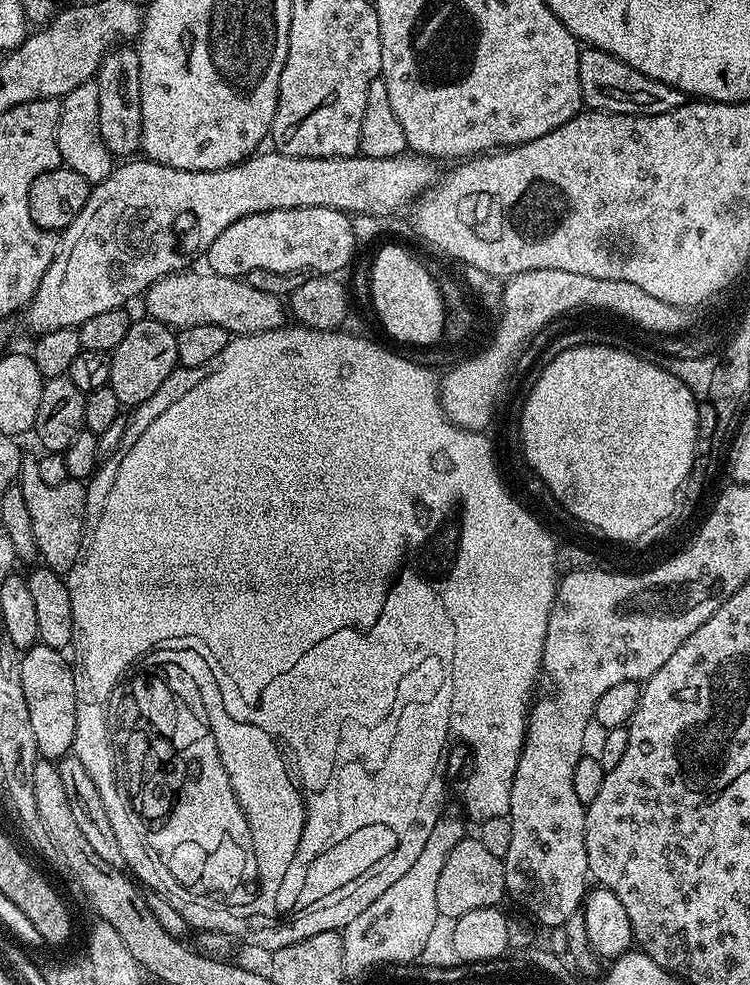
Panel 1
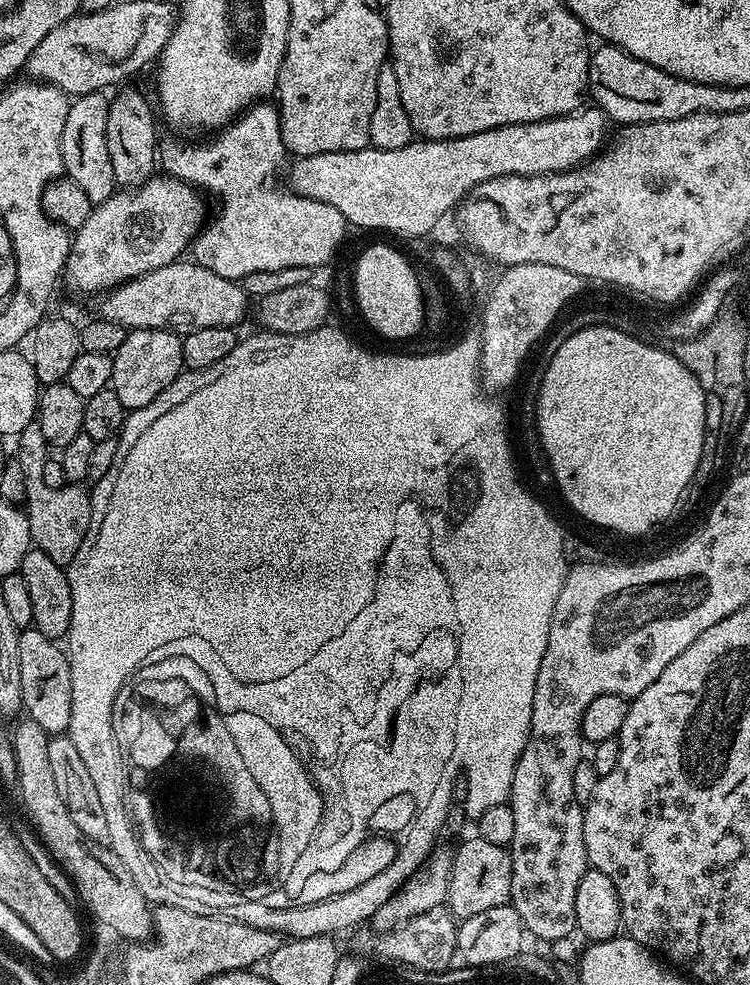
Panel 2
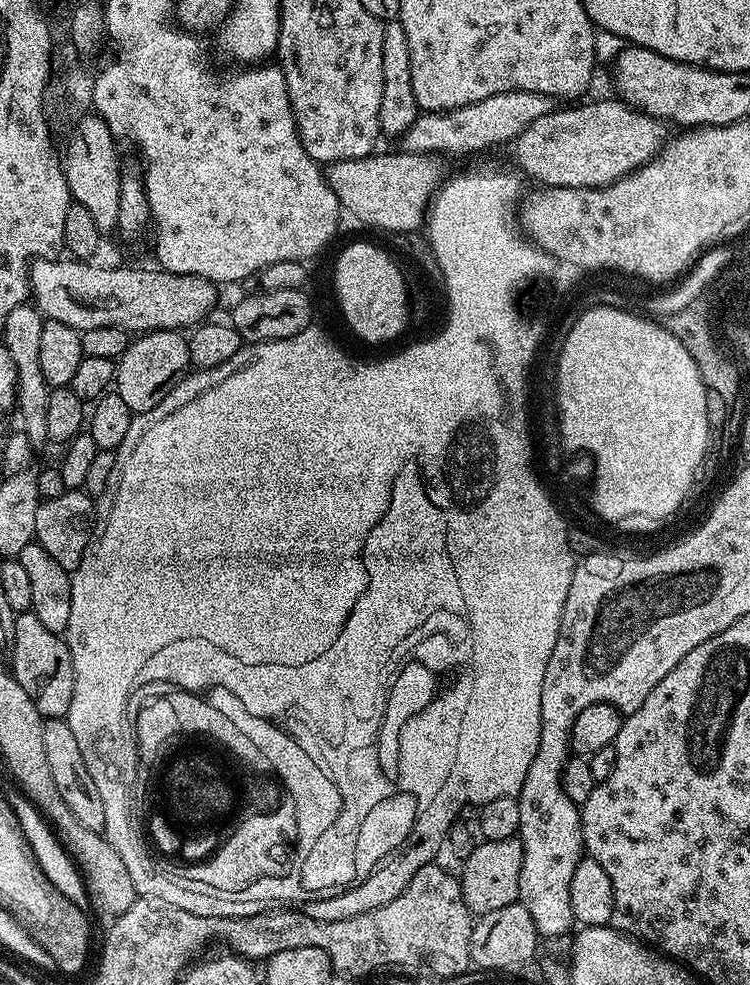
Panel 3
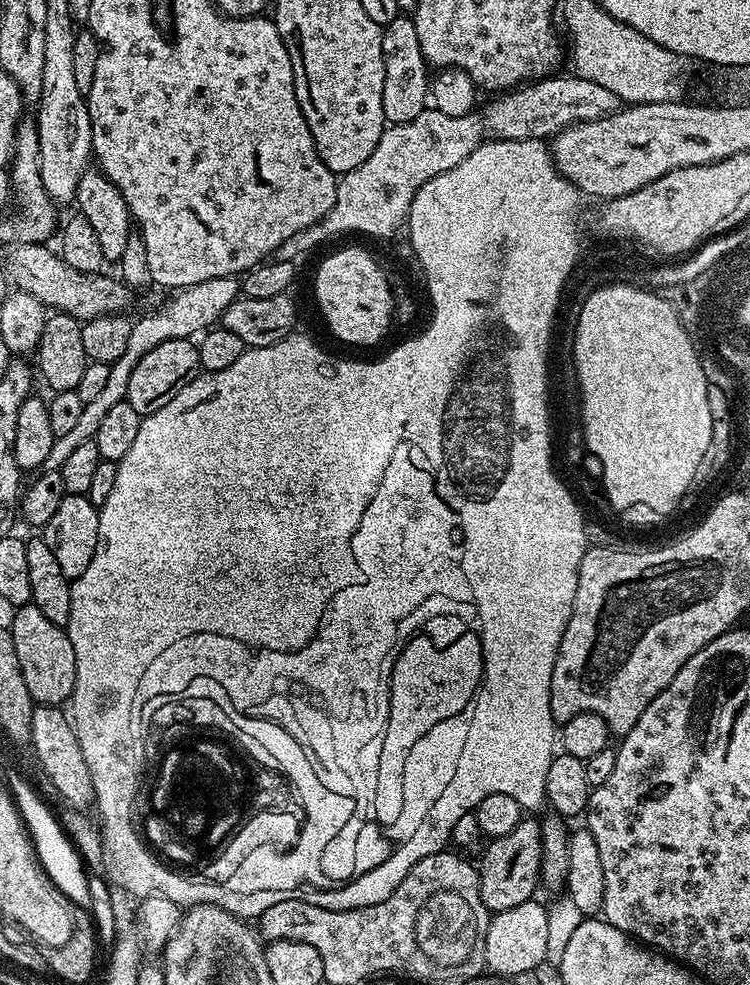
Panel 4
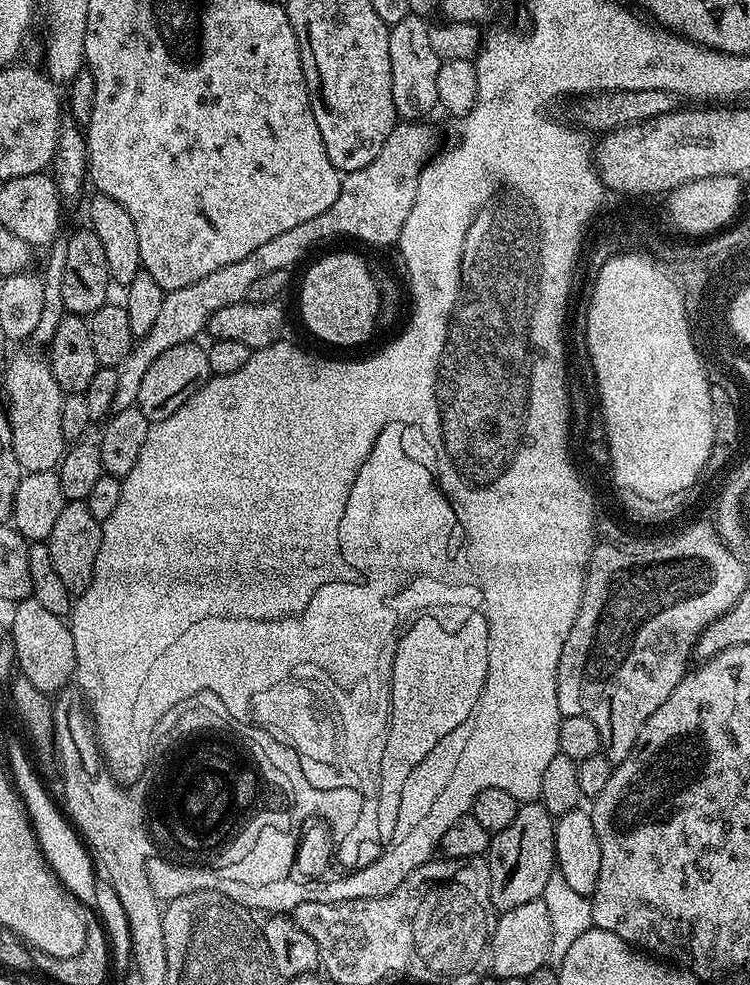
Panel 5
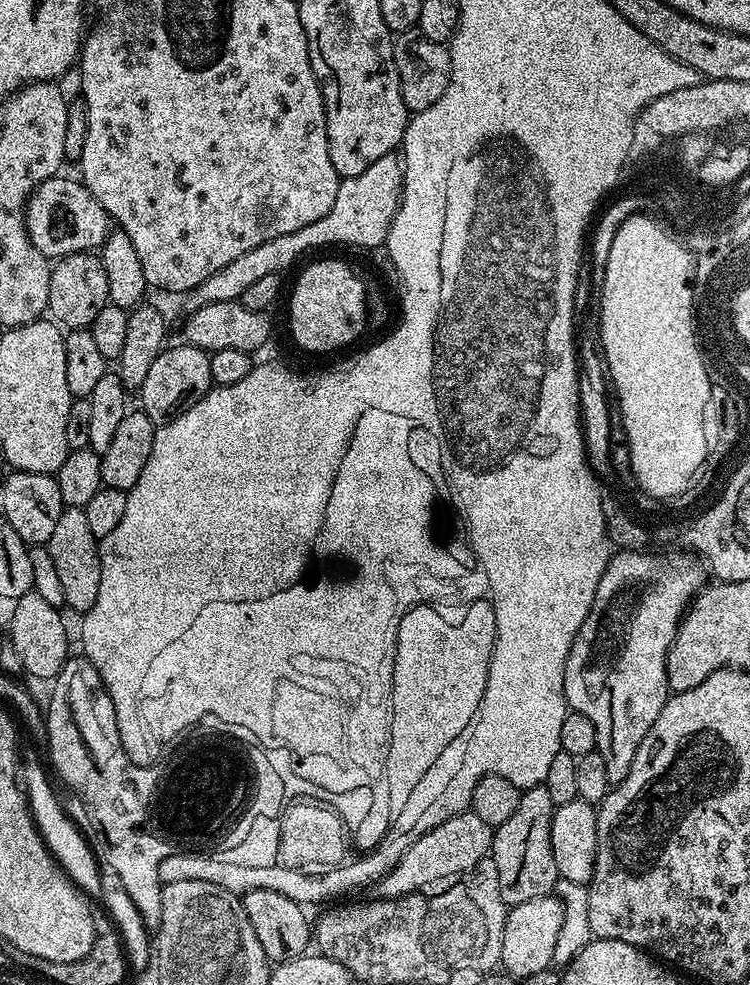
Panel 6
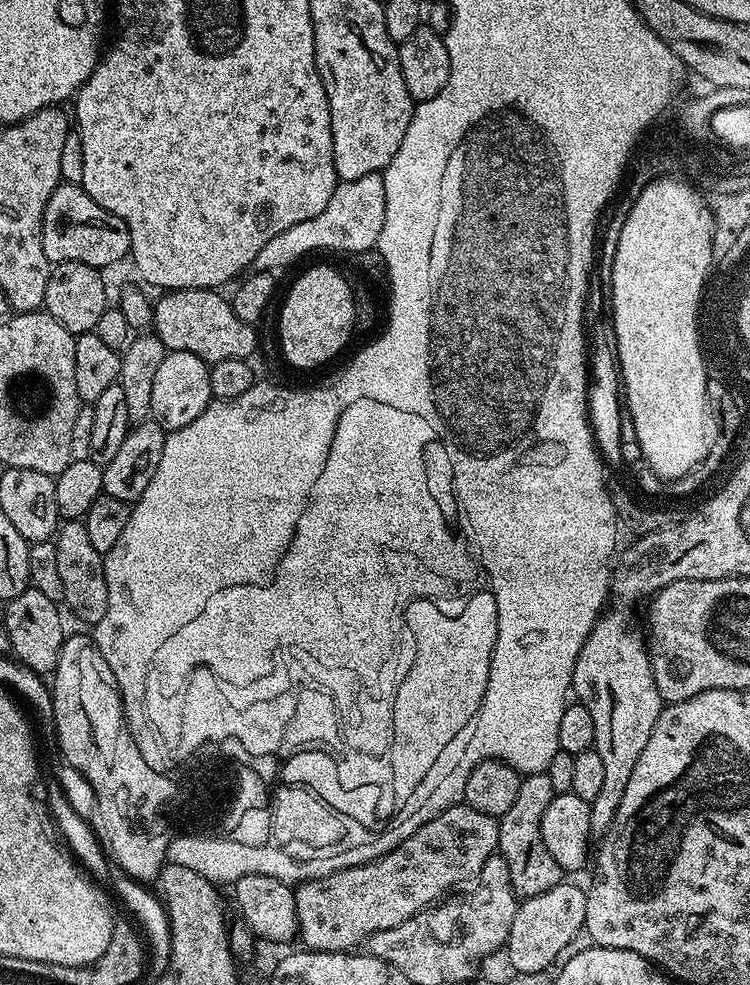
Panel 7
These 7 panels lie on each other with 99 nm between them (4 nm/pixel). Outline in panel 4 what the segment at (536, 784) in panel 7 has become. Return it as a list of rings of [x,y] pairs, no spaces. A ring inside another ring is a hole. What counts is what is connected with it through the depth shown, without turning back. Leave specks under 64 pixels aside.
[[[521,819],[520,825],[510,834],[498,836],[487,841],[483,849],[484,857],[478,860],[480,873],[480,889],[482,900],[489,913],[510,910],[514,906],[522,906],[522,902],[533,899],[537,895],[536,888],[540,884],[540,867],[542,866],[542,834],[541,821]]]

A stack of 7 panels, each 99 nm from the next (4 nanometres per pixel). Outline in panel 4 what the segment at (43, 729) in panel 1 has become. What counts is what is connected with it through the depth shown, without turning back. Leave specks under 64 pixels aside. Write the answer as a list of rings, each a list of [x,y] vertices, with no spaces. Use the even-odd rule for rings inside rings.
[[[31,603],[21,604],[13,611],[10,631],[18,654],[18,666],[22,670],[22,678],[26,678],[26,690],[30,690],[33,701],[53,706],[71,701],[76,659],[67,631],[61,625],[50,622],[50,618],[46,618],[46,614]]]

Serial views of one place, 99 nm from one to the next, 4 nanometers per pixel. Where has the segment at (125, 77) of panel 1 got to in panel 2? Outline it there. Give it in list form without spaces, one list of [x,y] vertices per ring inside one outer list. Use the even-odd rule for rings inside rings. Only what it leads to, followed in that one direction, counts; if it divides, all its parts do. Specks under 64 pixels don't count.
[[[128,88],[109,101],[106,122],[106,144],[117,185],[140,187],[155,173],[158,158],[154,108],[136,90]]]

